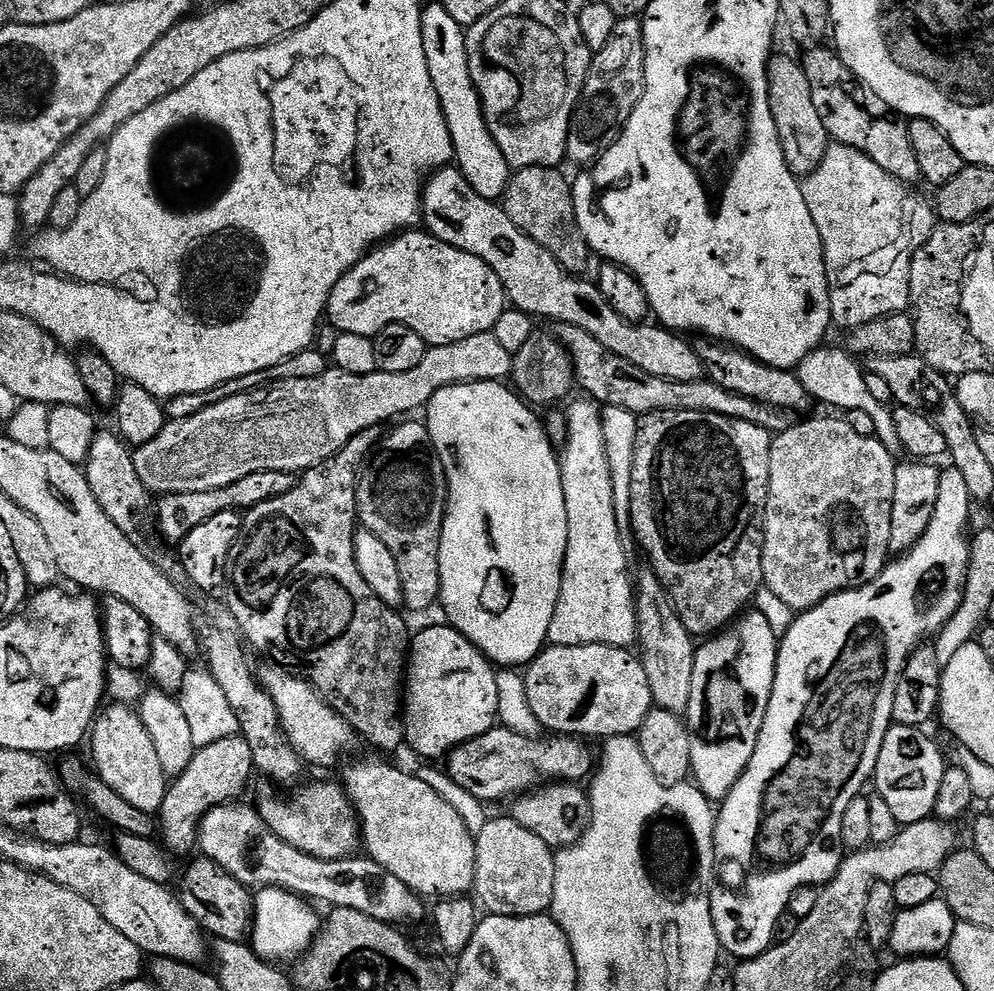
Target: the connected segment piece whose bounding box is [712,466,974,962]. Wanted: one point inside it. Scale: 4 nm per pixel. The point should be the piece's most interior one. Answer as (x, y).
(837, 668)

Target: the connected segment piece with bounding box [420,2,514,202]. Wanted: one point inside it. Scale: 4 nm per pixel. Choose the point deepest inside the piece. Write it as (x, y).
(477, 156)

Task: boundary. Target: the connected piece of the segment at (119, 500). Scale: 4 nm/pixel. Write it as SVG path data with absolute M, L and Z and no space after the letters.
M97 431L90 446L88 459L82 465L82 471L88 479L90 490L94 490L94 498L98 506L102 506L106 518L110 518L110 522L114 522L114 526L118 526L122 534L140 538L148 528L148 520L150 524L150 493L142 486L142 478L138 478L133 449L125 444L115 431Z

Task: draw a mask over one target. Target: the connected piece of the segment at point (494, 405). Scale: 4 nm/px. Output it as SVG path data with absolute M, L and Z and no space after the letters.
M498 380L446 386L438 390L438 394L434 394L434 398L426 409L428 433L448 479L448 509L444 511L444 525L440 535L440 553L438 554L438 566L440 567L438 604L441 609L444 607L445 617L443 616L443 619L451 627L459 630L488 661L501 669L502 667L512 668L515 664L521 664L521 666L531 664L536 655L543 652L548 644L550 618L554 618L564 573L564 559L568 549L568 515L566 514L566 498L562 490L558 452L544 430L541 417L536 417L531 411L535 412L507 383Z

